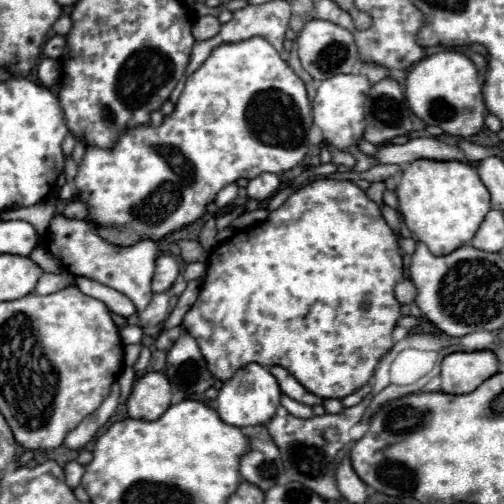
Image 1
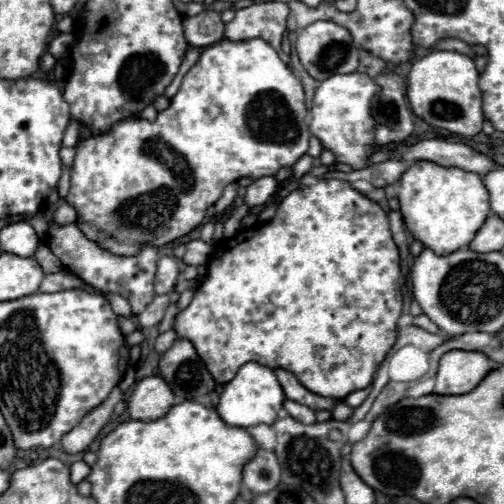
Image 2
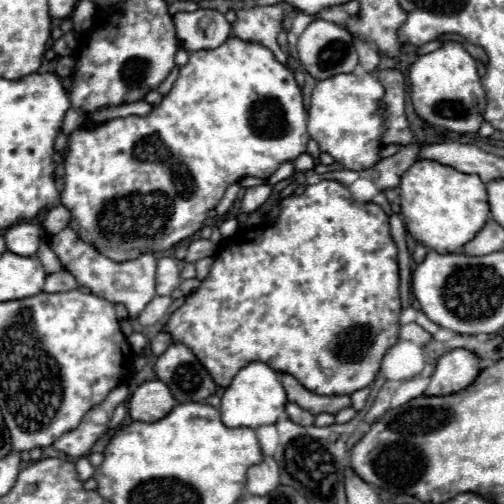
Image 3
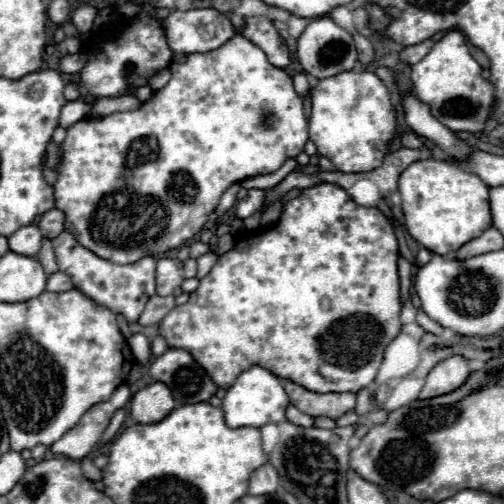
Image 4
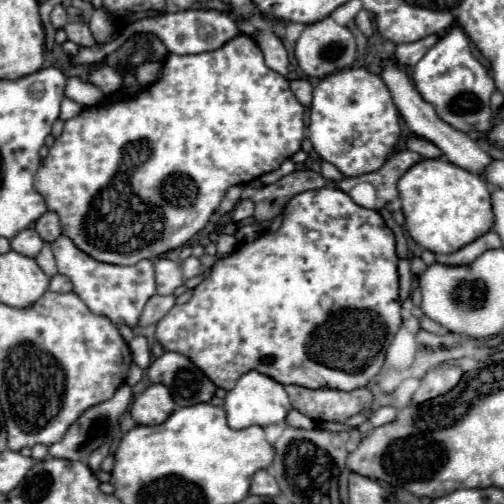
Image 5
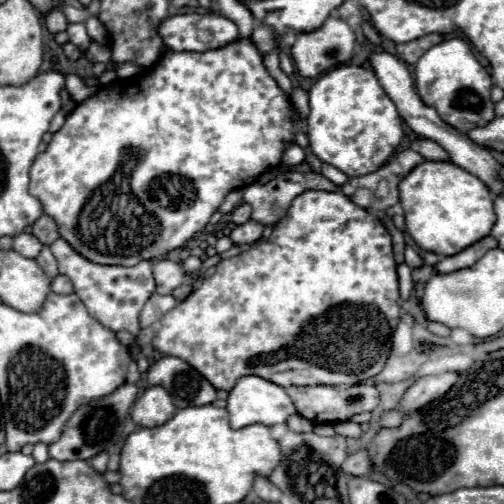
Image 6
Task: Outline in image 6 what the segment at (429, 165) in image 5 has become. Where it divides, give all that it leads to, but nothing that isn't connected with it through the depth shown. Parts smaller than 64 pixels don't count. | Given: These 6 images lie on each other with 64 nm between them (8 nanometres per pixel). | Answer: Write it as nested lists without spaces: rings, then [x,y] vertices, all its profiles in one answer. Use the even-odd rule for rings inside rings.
[[[424,160],[398,184],[398,190],[400,204],[404,208],[406,232],[422,250],[440,256],[452,256],[488,236],[496,222],[492,208],[494,194],[490,188],[480,178],[452,162]]]

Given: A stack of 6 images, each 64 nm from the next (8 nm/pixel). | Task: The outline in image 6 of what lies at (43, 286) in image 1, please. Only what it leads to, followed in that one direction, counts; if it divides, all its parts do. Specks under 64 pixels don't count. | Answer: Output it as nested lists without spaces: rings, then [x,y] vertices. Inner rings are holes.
[[[56,276],[52,280],[52,292],[56,294],[72,294],[72,282],[66,278],[66,276]]]

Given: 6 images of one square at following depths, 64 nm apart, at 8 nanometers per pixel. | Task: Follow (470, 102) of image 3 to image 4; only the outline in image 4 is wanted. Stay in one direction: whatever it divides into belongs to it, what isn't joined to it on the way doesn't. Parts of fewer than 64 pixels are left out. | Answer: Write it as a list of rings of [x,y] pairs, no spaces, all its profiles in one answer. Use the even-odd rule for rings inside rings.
[[[452,30],[438,40],[418,64],[411,66],[410,80],[414,96],[430,106],[432,116],[452,132],[480,132],[484,128],[492,104],[492,86],[482,78],[482,68],[470,56],[462,32]]]

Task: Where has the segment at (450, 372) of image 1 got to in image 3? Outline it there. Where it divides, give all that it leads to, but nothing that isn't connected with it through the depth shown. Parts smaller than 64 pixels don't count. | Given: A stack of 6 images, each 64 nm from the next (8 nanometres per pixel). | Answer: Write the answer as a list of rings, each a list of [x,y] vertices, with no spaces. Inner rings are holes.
[[[450,350],[440,356],[426,396],[446,396],[468,388],[480,374],[480,358],[470,350]]]

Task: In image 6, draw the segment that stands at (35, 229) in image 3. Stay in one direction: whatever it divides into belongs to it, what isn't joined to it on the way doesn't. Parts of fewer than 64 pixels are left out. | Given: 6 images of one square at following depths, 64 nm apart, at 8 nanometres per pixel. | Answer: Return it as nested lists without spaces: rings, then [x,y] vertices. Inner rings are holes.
[[[22,232],[22,234],[18,234],[18,236],[14,238],[14,250],[16,250],[18,254],[26,256],[26,258],[36,258],[38,252],[42,250],[42,244],[40,244],[40,240],[38,240],[34,234]]]

